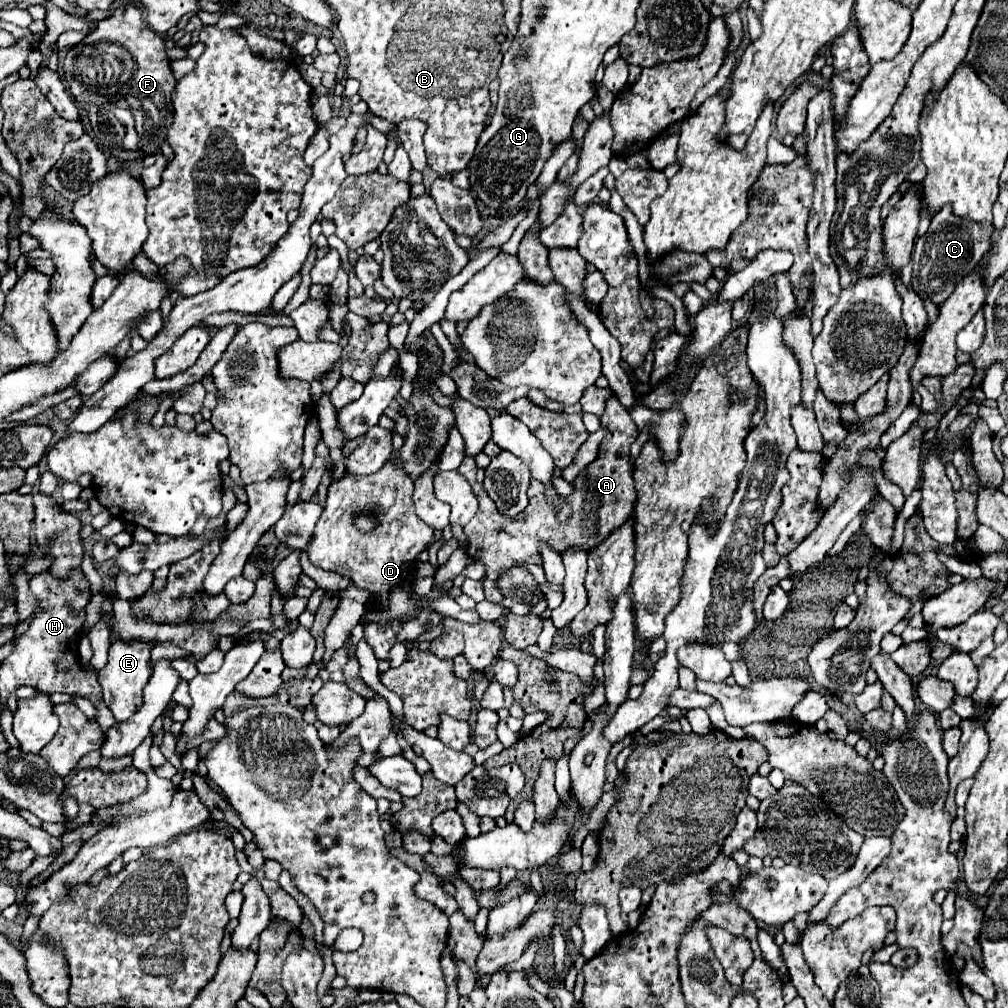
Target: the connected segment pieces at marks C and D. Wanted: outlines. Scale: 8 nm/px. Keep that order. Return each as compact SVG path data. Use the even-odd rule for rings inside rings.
M944 207L930 223L930 229L926 231L926 235L916 239L914 253L912 253L912 265L914 265L912 289L922 299L930 299L932 303L940 305L956 289L956 283L964 279L964 275L968 275L980 263L982 255L990 247L992 231L994 231L994 225L956 219L950 207Z
M388 461L374 475L346 475L342 481L332 481L326 509L316 525L314 541L308 547L308 557L316 567L348 575L352 585L364 587L372 593L378 611L368 611L362 617L364 621L370 621L364 627L364 639L372 645L376 657L380 659L388 659L388 651L394 643L418 639L424 633L424 623L432 621L436 627L440 621L440 615L432 609L414 609L416 599L420 597L412 591L412 563L416 561L418 553L424 551L424 545L432 539L434 531L416 517L412 491L414 485L410 477L402 471L402 465L394 461ZM368 503L376 503L382 509L376 515L378 527L370 533L360 533L354 527L354 517ZM404 615L412 621L390 621Z

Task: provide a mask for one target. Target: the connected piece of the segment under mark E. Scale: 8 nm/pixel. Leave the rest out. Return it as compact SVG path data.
M116 641L108 649L108 665L98 671L98 681L104 691L104 703L114 713L118 721L124 721L136 713L136 709L142 705L142 689L148 683L150 671L150 651L154 643L150 641Z

